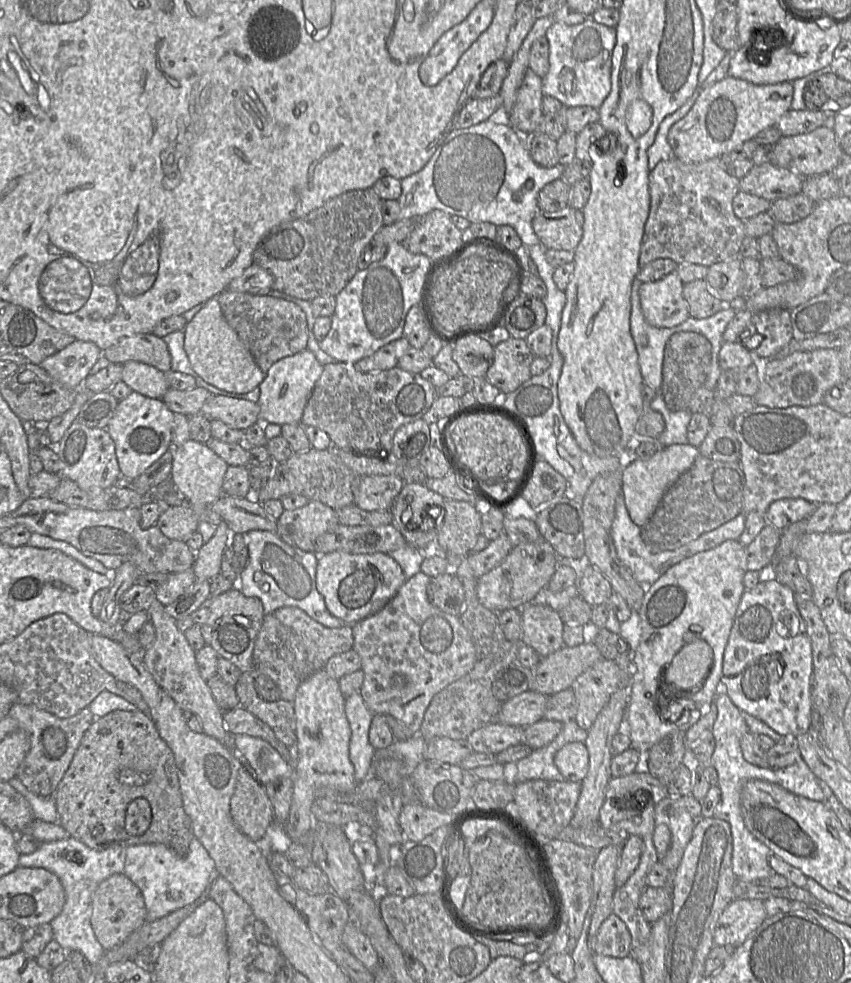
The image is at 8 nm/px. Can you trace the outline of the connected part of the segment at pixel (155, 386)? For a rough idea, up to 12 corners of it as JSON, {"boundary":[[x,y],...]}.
{"boundary":[[140,361],[122,364],[132,391],[161,399],[170,388],[163,371]]}

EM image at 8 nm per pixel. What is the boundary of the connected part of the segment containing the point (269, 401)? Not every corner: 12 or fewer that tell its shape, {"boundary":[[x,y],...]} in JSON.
{"boundary":[[309,349],[276,361],[259,419],[300,423],[323,365]]}

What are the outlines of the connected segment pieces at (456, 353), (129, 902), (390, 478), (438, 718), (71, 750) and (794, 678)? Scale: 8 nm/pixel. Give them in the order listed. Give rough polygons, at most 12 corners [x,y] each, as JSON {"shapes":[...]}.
{"shapes":[[[476,334],[454,345],[452,358],[463,375],[485,377],[494,346]],[[124,874],[92,897],[92,929],[105,950],[146,921],[140,889]],[[393,475],[357,477],[354,504],[390,510],[404,486]],[[460,577],[473,668],[435,694],[419,733],[466,740],[530,691],[520,609]],[[19,702],[7,715],[30,738],[16,778],[53,795],[95,717],[60,718]],[[746,590],[723,656],[731,701],[811,727],[811,641],[794,592]]]}

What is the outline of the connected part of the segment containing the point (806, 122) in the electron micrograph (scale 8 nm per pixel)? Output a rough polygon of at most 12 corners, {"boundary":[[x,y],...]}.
{"boundary":[[788,110],[775,127],[782,136],[833,127],[833,117]]}

